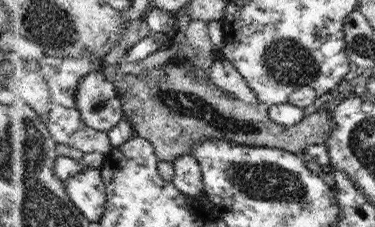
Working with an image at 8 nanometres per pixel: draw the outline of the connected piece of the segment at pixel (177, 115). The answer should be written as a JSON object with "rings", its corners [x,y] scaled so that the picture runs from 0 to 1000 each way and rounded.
{"rings":[[[443,286],[445,335],[427,357],[384,357],[365,326],[331,330],[315,357],[312,396],[328,436],[328,476],[355,529],[365,581],[400,612],[429,705],[461,709],[512,678],[515,648],[544,617],[608,617],[653,643],[715,643],[771,670],[792,670],[824,639],[867,630],[883,586],[888,515],[856,476],[827,485],[808,533],[779,559],[757,559],[712,511],[717,467],[693,449],[645,445],[584,388],[560,339],[536,352],[493,348],[496,286]]]}

